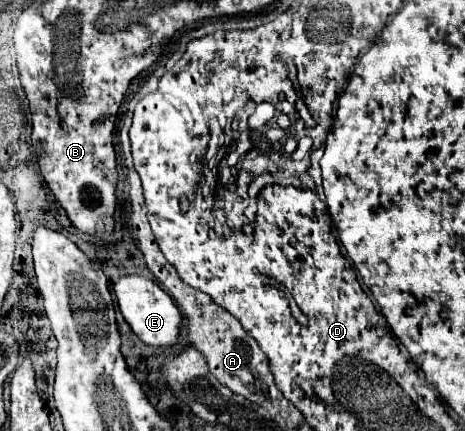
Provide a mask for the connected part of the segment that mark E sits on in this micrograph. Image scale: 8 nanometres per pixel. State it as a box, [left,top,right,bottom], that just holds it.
[115,275,183,351]

